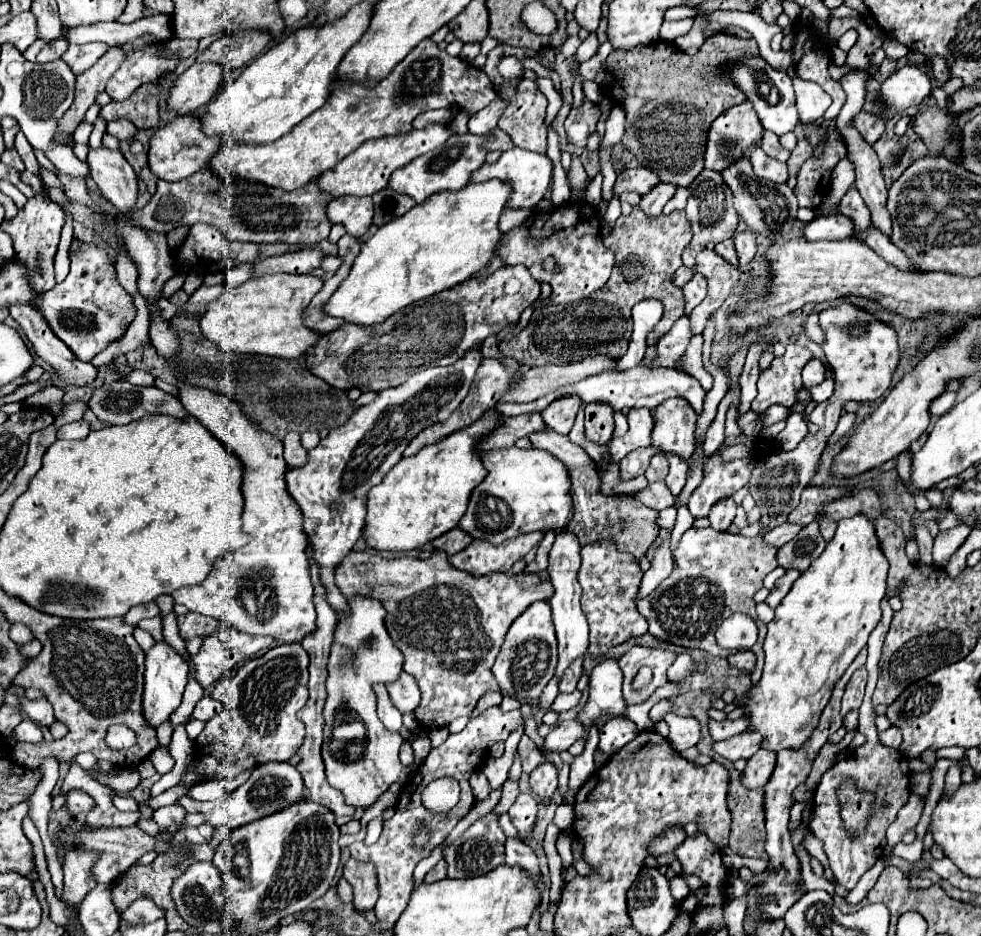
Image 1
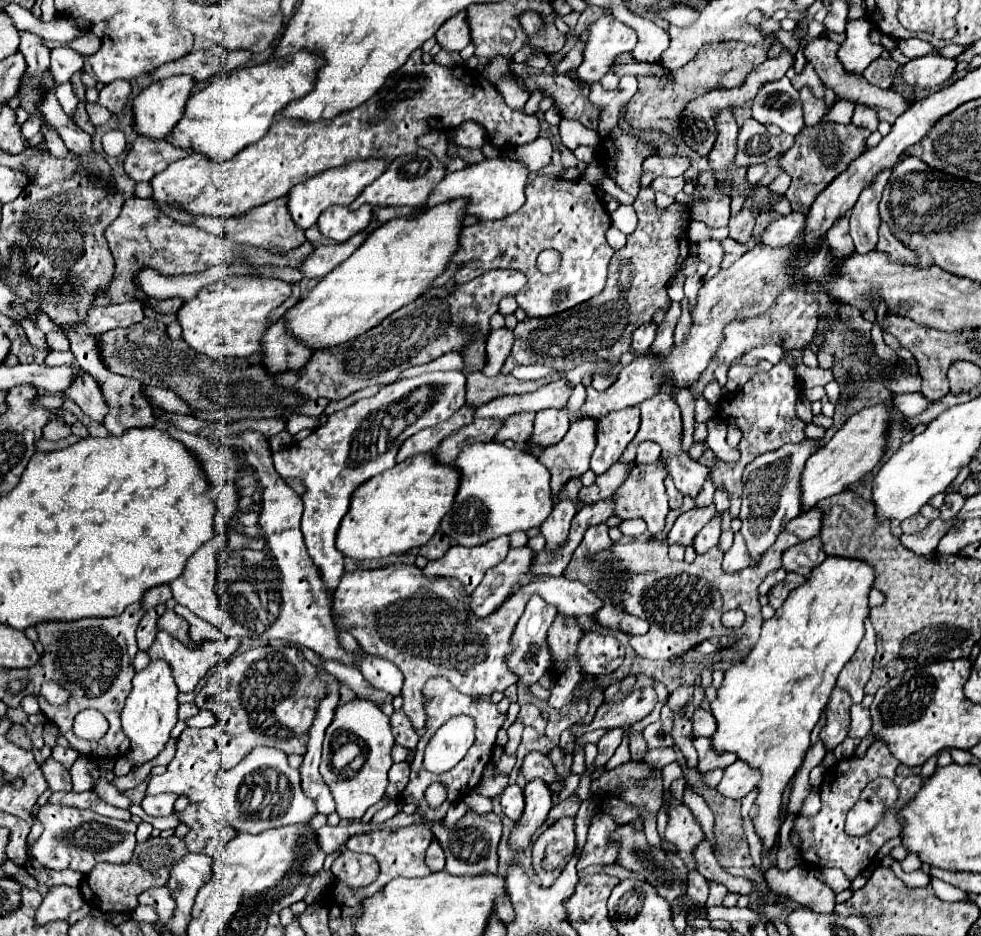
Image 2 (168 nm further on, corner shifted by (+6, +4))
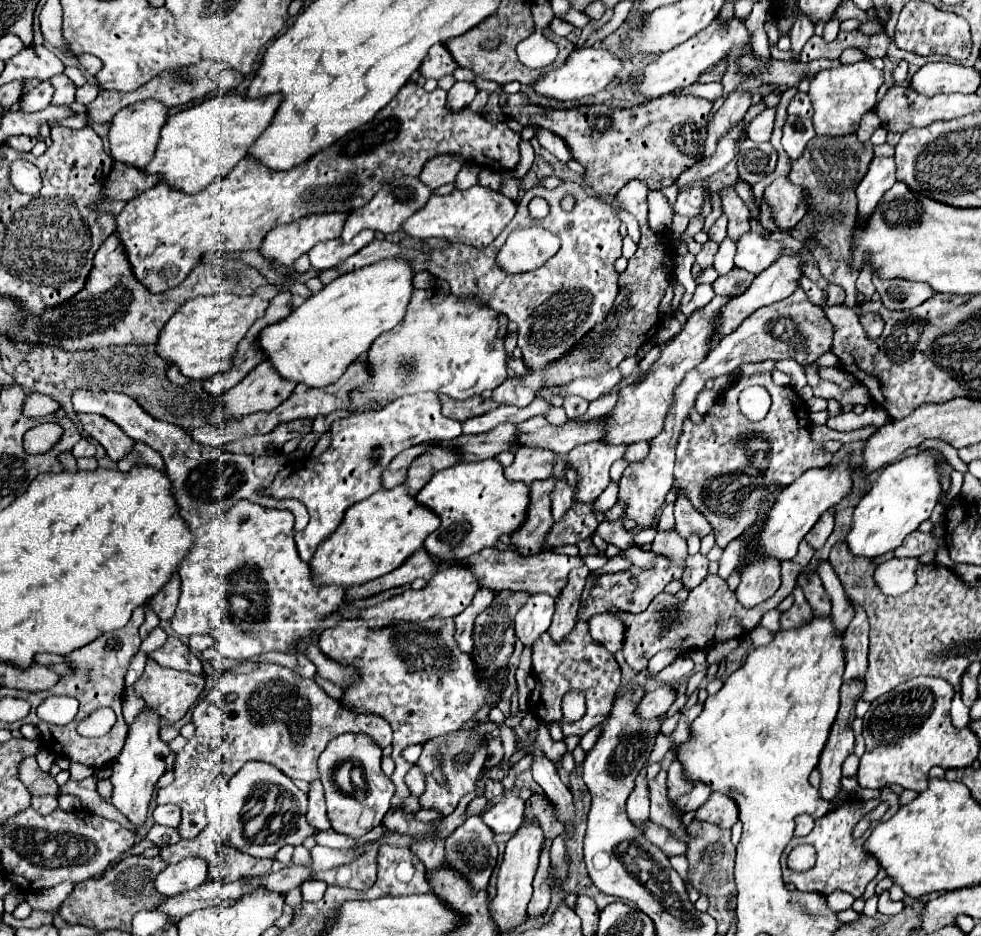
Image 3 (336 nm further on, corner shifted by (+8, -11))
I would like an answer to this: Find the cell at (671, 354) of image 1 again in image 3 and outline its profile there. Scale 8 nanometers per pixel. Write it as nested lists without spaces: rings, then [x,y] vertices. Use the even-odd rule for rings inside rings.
[[[534,416],[518,424],[518,444],[530,448],[550,448],[556,454],[568,454],[574,446],[600,440],[602,436],[602,418],[596,418],[584,426],[568,420],[562,428],[554,428],[546,422],[544,416]]]

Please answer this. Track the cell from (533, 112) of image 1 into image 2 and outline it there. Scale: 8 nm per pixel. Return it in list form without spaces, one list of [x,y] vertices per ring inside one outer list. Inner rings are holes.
[[[416,49],[416,53],[412,53],[412,57],[408,57],[408,61],[388,77],[380,93],[370,97],[364,105],[350,109],[348,113],[340,113],[334,119],[304,123],[278,117],[266,137],[236,153],[232,161],[208,161],[208,157],[196,151],[186,159],[174,161],[150,181],[154,189],[152,197],[156,201],[178,205],[194,215],[228,219],[266,201],[284,197],[294,185],[330,167],[340,167],[368,157],[394,159],[398,155],[416,153],[416,139],[430,129],[448,131],[472,119],[484,125],[490,143],[498,149],[526,145],[538,137],[538,117],[526,115],[524,109],[510,109],[496,87],[480,71],[468,69],[466,65],[442,67],[438,63],[424,63],[420,59],[422,55],[424,51]]]

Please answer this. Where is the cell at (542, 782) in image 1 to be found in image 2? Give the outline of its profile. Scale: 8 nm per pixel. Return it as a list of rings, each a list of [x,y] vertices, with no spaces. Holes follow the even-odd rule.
[[[528,781],[524,787],[524,797],[526,797],[524,815],[510,833],[510,845],[516,851],[524,851],[528,847],[532,833],[544,823],[552,807],[550,789],[548,785],[544,785],[544,781]]]

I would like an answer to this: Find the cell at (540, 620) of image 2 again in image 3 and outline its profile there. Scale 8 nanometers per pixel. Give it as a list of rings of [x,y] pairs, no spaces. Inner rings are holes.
[[[530,594],[526,604],[514,616],[516,636],[524,642],[524,646],[532,646],[532,642],[548,630],[554,614],[554,598],[546,594]]]

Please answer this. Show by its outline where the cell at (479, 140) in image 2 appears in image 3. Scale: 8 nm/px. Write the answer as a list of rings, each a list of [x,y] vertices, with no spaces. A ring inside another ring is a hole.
[[[442,154],[442,156],[434,156],[426,162],[426,168],[422,170],[422,174],[418,176],[426,186],[430,186],[432,190],[444,186],[444,184],[452,184],[456,174],[460,172],[462,164],[466,164],[462,158],[456,158],[452,154]]]

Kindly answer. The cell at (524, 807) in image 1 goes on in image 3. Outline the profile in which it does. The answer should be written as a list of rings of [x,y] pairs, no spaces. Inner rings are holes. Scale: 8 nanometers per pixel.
[[[506,792],[500,802],[496,802],[492,808],[484,812],[484,824],[500,834],[500,832],[516,832],[522,826],[524,820],[524,800],[514,796],[512,792]]]

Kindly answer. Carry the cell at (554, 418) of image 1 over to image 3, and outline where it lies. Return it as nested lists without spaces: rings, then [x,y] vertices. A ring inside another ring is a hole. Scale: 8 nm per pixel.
[[[518,448],[514,462],[504,468],[504,476],[510,482],[532,484],[534,480],[546,480],[552,476],[552,462],[556,452],[540,448]]]

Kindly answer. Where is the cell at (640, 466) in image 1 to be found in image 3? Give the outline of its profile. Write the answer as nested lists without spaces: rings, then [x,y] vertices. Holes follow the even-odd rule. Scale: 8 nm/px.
[[[572,504],[570,512],[560,522],[554,522],[542,550],[554,550],[564,544],[576,544],[578,540],[588,538],[598,528],[596,512],[592,504]]]

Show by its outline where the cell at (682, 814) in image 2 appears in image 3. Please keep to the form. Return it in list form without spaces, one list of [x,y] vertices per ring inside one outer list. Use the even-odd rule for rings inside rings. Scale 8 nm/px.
[[[660,770],[656,778],[648,778],[646,784],[650,790],[650,820],[666,826],[678,840],[686,842],[688,836],[686,830],[680,828],[680,812],[666,794],[666,770]]]

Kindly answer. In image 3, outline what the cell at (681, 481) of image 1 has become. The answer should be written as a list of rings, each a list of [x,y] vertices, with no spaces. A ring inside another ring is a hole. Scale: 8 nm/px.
[[[676,530],[670,532],[660,532],[656,534],[656,540],[652,544],[654,554],[662,554],[668,560],[674,560],[674,564],[682,564],[686,560],[686,540],[678,536]]]

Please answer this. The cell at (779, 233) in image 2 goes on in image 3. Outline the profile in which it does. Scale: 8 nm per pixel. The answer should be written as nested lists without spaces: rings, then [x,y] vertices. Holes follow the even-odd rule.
[[[746,232],[744,236],[740,236],[736,248],[738,250],[734,256],[734,264],[752,274],[760,274],[762,270],[766,270],[784,250],[780,242],[772,238],[762,238],[756,232]]]

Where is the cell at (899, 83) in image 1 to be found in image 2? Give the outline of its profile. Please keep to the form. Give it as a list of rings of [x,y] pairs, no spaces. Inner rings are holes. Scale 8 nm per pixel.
[[[924,55],[908,61],[902,67],[902,81],[904,85],[910,87],[920,87],[920,89],[932,89],[942,85],[954,71],[956,61],[954,59],[944,59],[940,55]]]

